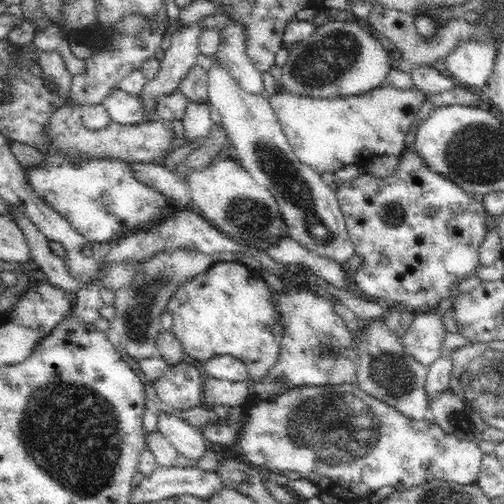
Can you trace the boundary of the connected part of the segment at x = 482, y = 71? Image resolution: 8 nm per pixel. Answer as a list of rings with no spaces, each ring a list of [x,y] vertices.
[[[492,40],[462,42],[444,59],[442,68],[447,68],[460,84],[465,84],[468,88],[485,89],[494,68],[496,54],[497,44],[494,44]]]

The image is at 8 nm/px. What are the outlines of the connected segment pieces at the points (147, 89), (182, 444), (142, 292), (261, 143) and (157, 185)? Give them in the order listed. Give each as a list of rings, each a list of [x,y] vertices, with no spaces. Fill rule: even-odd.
[[[202,23],[177,30],[172,36],[170,48],[165,51],[164,59],[160,60],[157,74],[146,81],[143,91],[138,94],[144,113],[148,113],[148,121],[160,120],[156,111],[156,100],[176,91],[185,74],[196,65],[200,54],[198,38],[204,32]]]
[[[168,410],[157,412],[156,428],[174,446],[174,449],[189,460],[200,460],[205,456],[209,444],[193,426],[172,415]]]
[[[174,250],[158,252],[152,258],[135,262],[133,279],[114,291],[113,303],[115,316],[109,320],[109,328],[104,331],[106,338],[118,352],[124,352],[136,361],[158,354],[156,338],[160,334],[162,312],[167,310],[168,300],[174,296],[176,288],[192,280],[198,274],[205,273],[214,263],[212,256],[199,250]]]
[[[212,64],[208,75],[208,100],[213,104],[222,117],[222,124],[232,140],[232,156],[237,163],[243,166],[252,178],[266,187],[272,196],[276,199],[280,214],[284,223],[286,223],[288,237],[292,237],[299,242],[306,250],[310,250],[322,257],[330,258],[340,265],[347,262],[355,255],[354,243],[349,237],[345,218],[343,217],[334,186],[328,185],[320,178],[312,167],[300,162],[292,147],[288,144],[288,139],[271,108],[268,99],[262,94],[252,94],[246,92],[233,78],[228,71],[219,64]]]
[[[138,161],[129,165],[142,184],[161,192],[173,206],[194,208],[187,184],[174,171],[166,169],[164,164]]]

